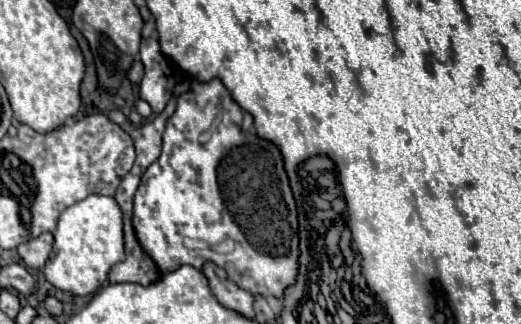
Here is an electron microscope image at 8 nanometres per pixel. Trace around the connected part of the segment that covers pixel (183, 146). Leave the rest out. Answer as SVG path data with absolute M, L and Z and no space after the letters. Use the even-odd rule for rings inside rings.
M191 79L191 91L183 93L177 99L177 109L167 121L163 133L163 151L159 159L151 163L141 177L141 185L135 193L133 227L141 247L151 255L161 271L173 271L185 263L201 269L205 261L213 261L223 267L227 275L231 275L231 281L235 281L241 289L265 297L281 297L285 287L295 283L299 267L295 199L289 189L289 179L285 175L279 149L273 143L255 137L255 133L243 133L241 121L241 107L231 99L219 79L213 79L209 83ZM187 239L201 245L201 249L187 247ZM219 243L223 243L223 253L211 249Z

